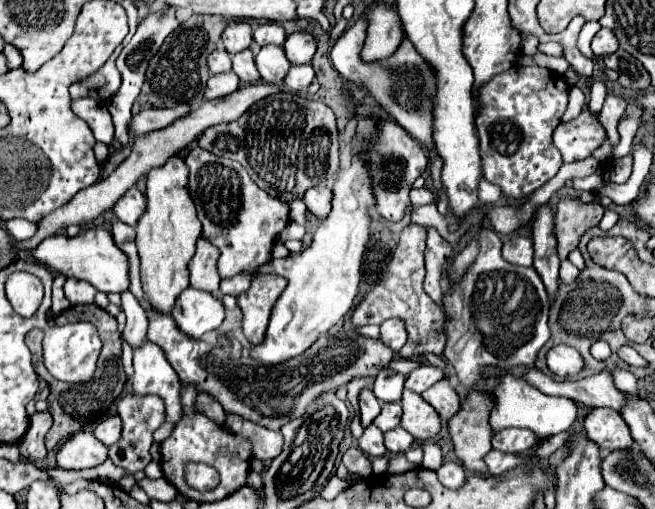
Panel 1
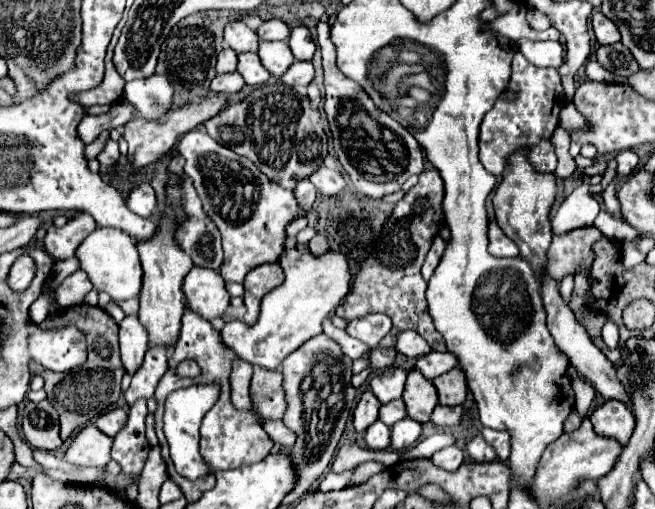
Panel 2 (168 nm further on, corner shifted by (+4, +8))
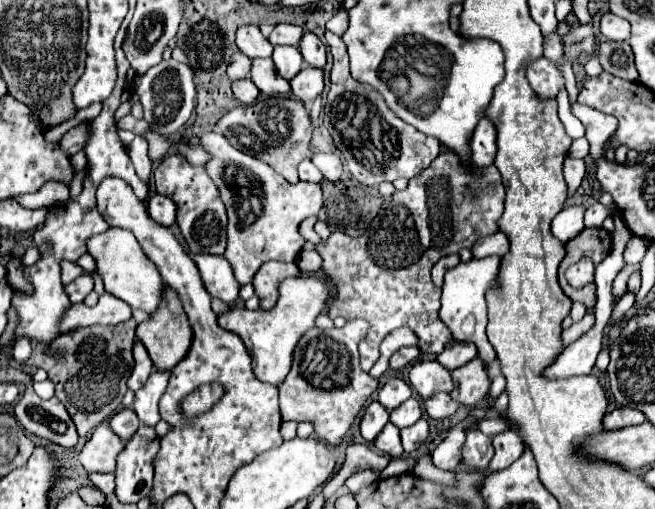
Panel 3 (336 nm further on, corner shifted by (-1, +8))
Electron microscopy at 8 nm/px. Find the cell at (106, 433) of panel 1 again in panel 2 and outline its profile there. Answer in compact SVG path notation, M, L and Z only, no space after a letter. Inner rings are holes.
M114 408L114 410L96 418L96 428L100 432L104 432L106 436L116 436L124 428L126 420L128 420L126 410L124 408Z

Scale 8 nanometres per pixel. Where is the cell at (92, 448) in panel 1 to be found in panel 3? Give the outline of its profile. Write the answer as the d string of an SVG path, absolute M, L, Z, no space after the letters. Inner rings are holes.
M99 424L83 446L79 460L87 472L113 472L115 458L123 448L123 440L107 424Z

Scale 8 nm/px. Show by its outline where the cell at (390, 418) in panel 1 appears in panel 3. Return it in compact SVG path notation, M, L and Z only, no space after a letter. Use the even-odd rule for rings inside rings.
M409 398L407 402L403 402L399 408L395 408L395 410L391 412L391 422L393 422L397 428L407 428L407 426L415 424L421 416L423 416L421 404L419 404L415 398Z

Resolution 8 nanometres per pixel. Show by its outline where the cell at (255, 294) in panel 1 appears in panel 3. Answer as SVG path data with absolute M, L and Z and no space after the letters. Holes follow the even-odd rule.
M265 262L257 270L257 274L253 278L253 286L255 286L255 294L261 298L261 308L269 310L275 306L277 288L289 276L299 276L299 266L295 262L291 262L291 264L287 264L287 262Z

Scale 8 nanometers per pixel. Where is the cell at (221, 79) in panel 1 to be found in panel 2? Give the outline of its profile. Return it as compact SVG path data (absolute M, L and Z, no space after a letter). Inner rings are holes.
M232 72L232 74L216 74L210 84L210 90L222 94L236 94L242 86L244 86L242 76L238 72Z

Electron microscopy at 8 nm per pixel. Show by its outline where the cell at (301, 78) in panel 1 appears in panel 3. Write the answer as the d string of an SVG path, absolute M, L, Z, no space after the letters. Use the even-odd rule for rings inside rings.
M305 66L293 80L291 92L301 102L311 102L323 92L323 70Z

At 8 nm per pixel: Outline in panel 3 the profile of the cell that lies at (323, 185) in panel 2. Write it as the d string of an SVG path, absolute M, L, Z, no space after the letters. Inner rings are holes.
M317 152L313 156L313 164L321 170L321 174L327 178L327 180L339 180L341 178L341 160L337 154L323 154L323 152Z

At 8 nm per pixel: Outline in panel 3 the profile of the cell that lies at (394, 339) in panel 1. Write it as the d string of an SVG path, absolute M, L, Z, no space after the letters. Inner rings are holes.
M356 319L353 322L347 322L339 330L331 330L331 336L335 336L337 342L345 344L349 354L351 354L351 376L349 376L349 382L345 386L335 386L331 390L309 386L309 382L305 378L301 378L301 374L299 374L299 360L293 362L291 372L289 372L289 380L285 380L279 386L279 404L281 404L283 420L297 420L297 422L311 420L315 424L315 436L325 440L329 446L337 446L343 440L343 436L351 428L351 422L357 416L357 412L363 408L363 404L369 400L369 396L379 388L379 380L369 376L367 372L363 372L359 366L357 344L361 338L365 338L365 330L367 329L368 324L366 325L365 320Z

